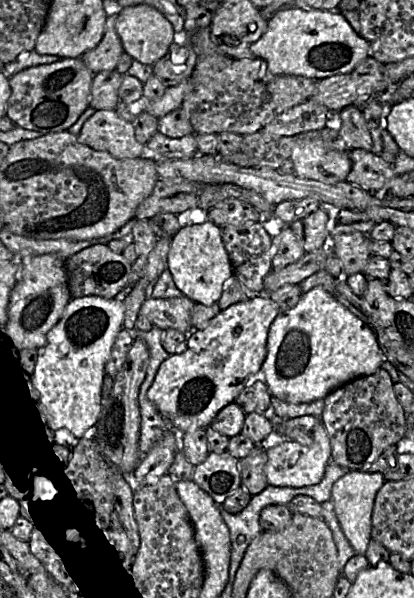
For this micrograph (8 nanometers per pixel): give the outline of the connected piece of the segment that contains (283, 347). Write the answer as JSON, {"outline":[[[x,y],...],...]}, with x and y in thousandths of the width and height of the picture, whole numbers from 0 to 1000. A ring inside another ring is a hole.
{"outline":[[[778,480],[732,490],[717,510],[679,520],[645,564],[630,630],[659,664],[727,676],[780,667],[807,651],[906,624],[928,604],[903,552]]]}

